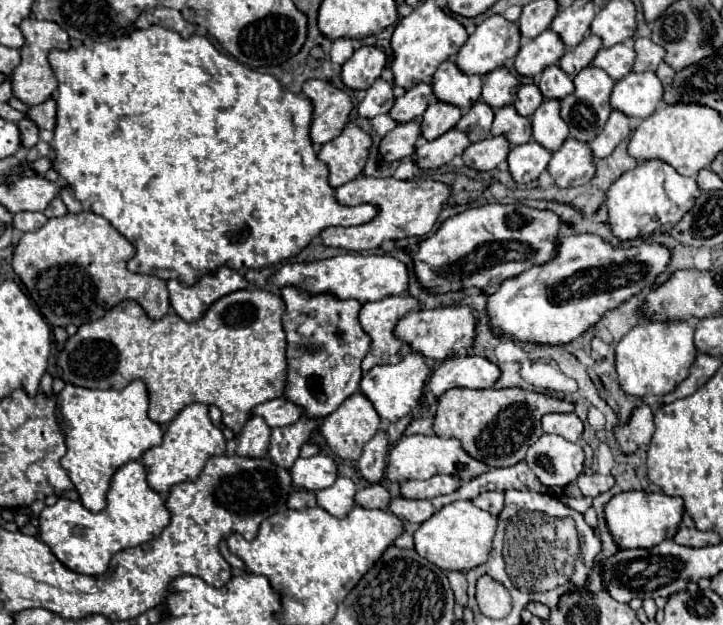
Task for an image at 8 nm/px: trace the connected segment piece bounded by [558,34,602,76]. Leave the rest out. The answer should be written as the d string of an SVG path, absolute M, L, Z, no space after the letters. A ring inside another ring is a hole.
M588 34L588 36L584 36L584 40L582 40L576 48L568 50L568 52L560 58L560 64L558 64L558 66L560 66L566 74L576 76L582 68L586 68L586 66L594 60L594 56L598 54L600 48L602 48L602 40L600 40L598 36L594 36L594 34Z

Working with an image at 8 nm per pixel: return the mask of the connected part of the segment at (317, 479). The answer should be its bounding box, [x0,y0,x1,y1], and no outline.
[290,454,336,492]

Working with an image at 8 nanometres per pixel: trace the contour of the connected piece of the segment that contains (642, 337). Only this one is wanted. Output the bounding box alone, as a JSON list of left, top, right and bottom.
[616,322,694,398]

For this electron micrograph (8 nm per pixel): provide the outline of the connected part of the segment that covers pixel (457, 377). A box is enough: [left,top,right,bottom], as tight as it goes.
[422,356,500,406]

